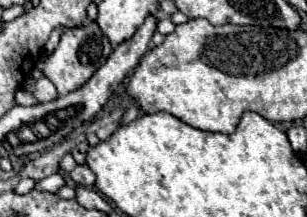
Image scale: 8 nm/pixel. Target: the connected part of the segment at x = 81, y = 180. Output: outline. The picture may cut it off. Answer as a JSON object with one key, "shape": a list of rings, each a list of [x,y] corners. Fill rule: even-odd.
{"shape":[[[76,165],[76,169],[70,171],[70,177],[72,177],[78,185],[84,185],[84,187],[92,187],[94,181],[96,181],[96,175],[90,171],[88,165]]]}

